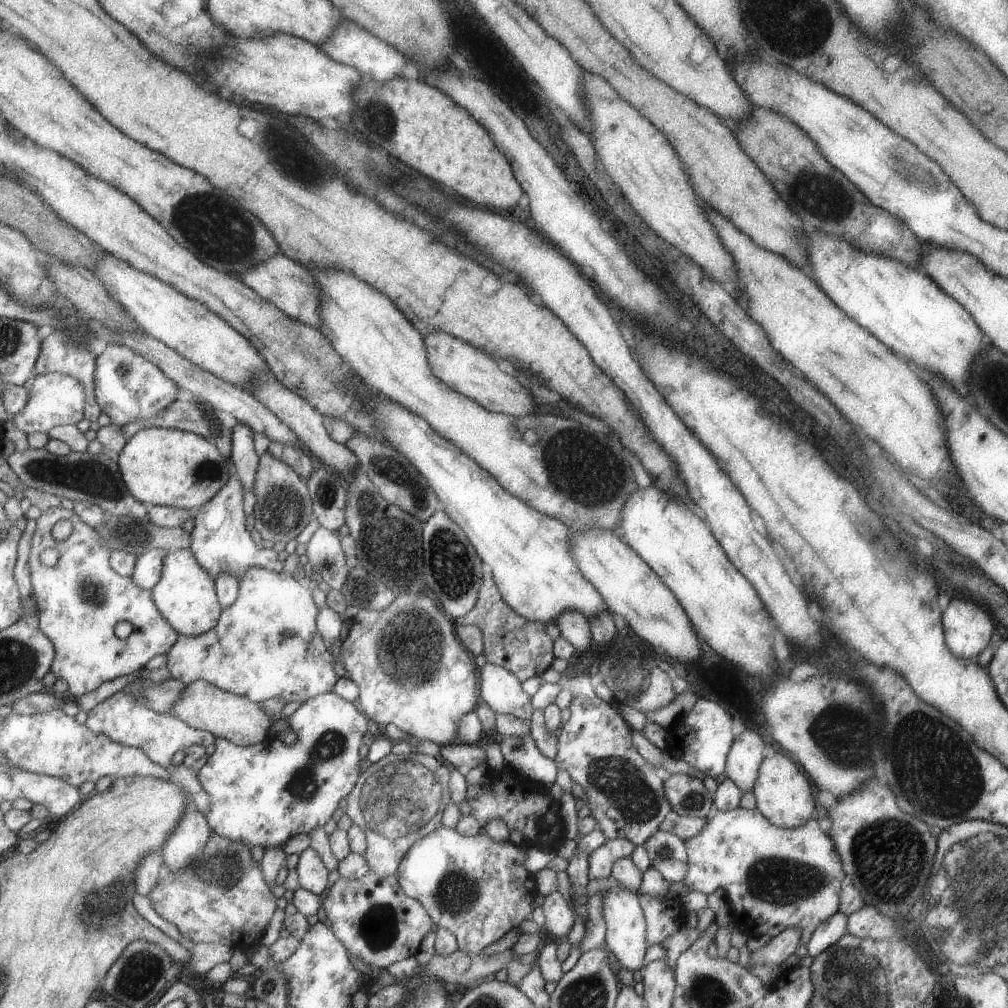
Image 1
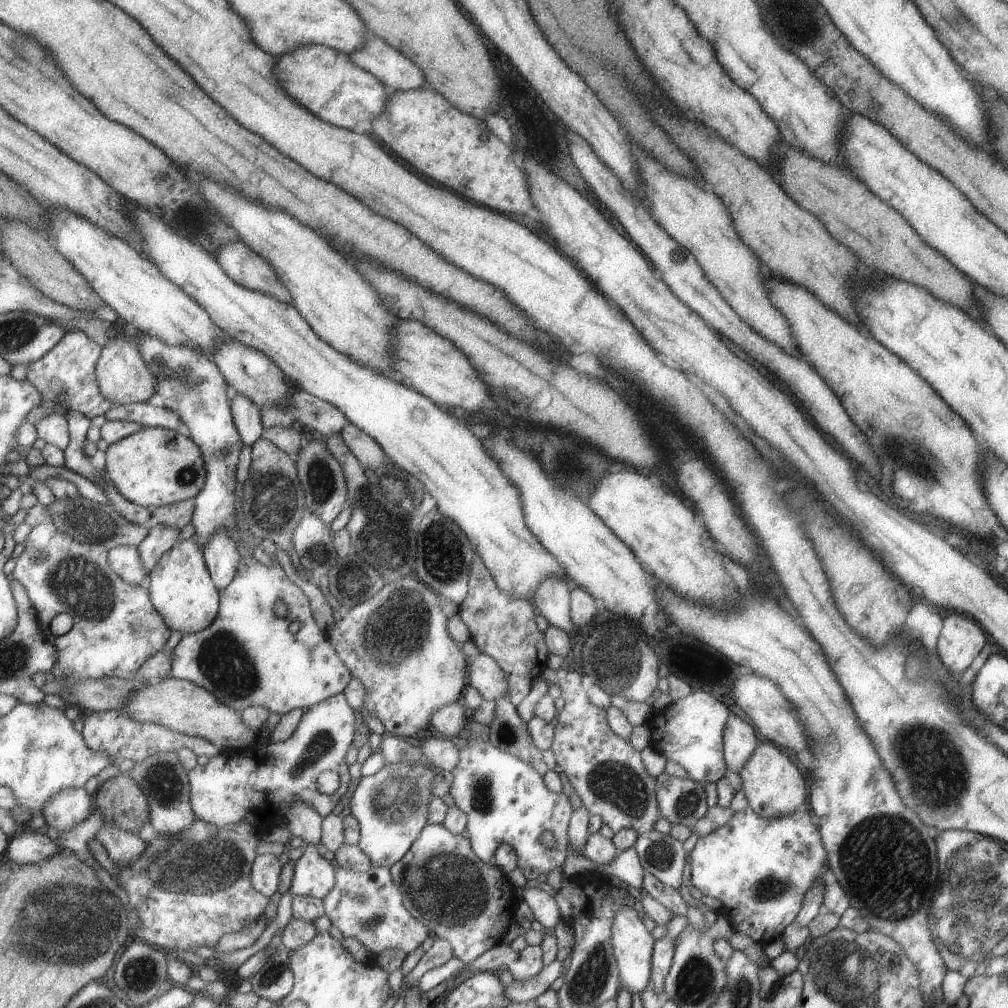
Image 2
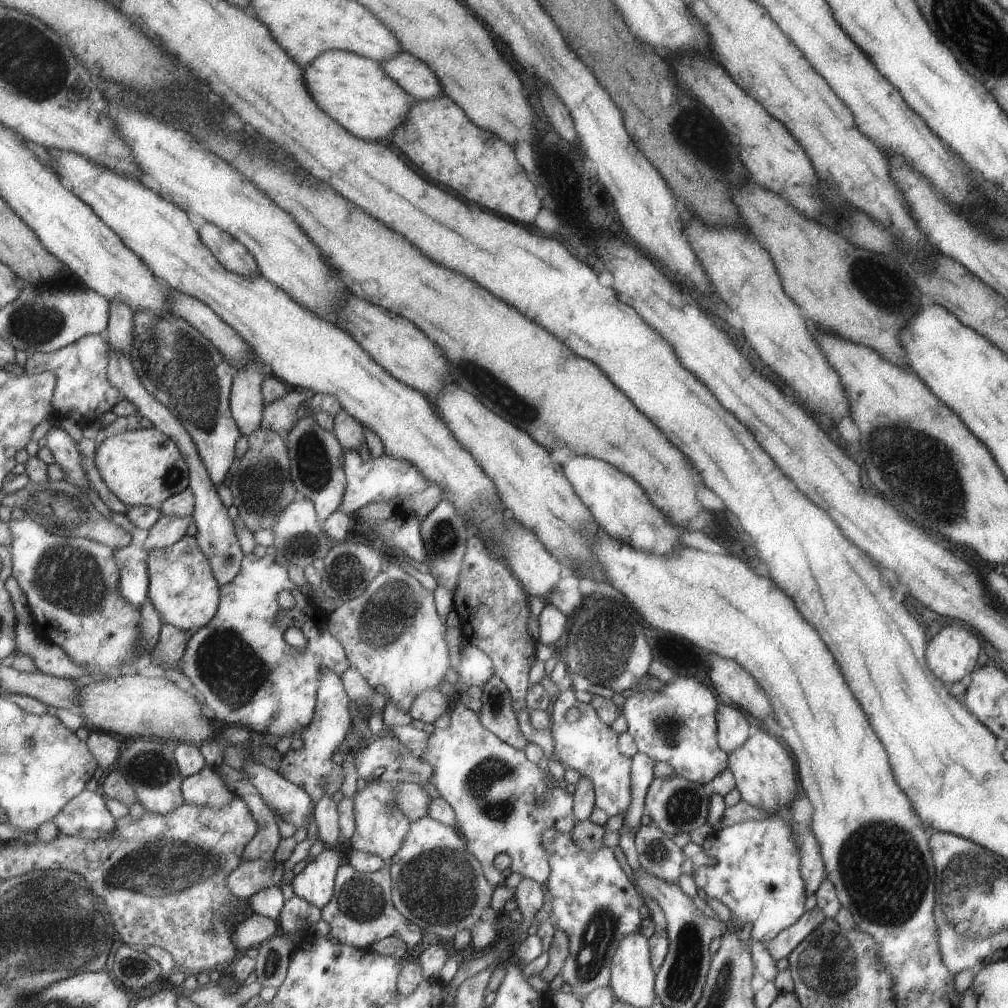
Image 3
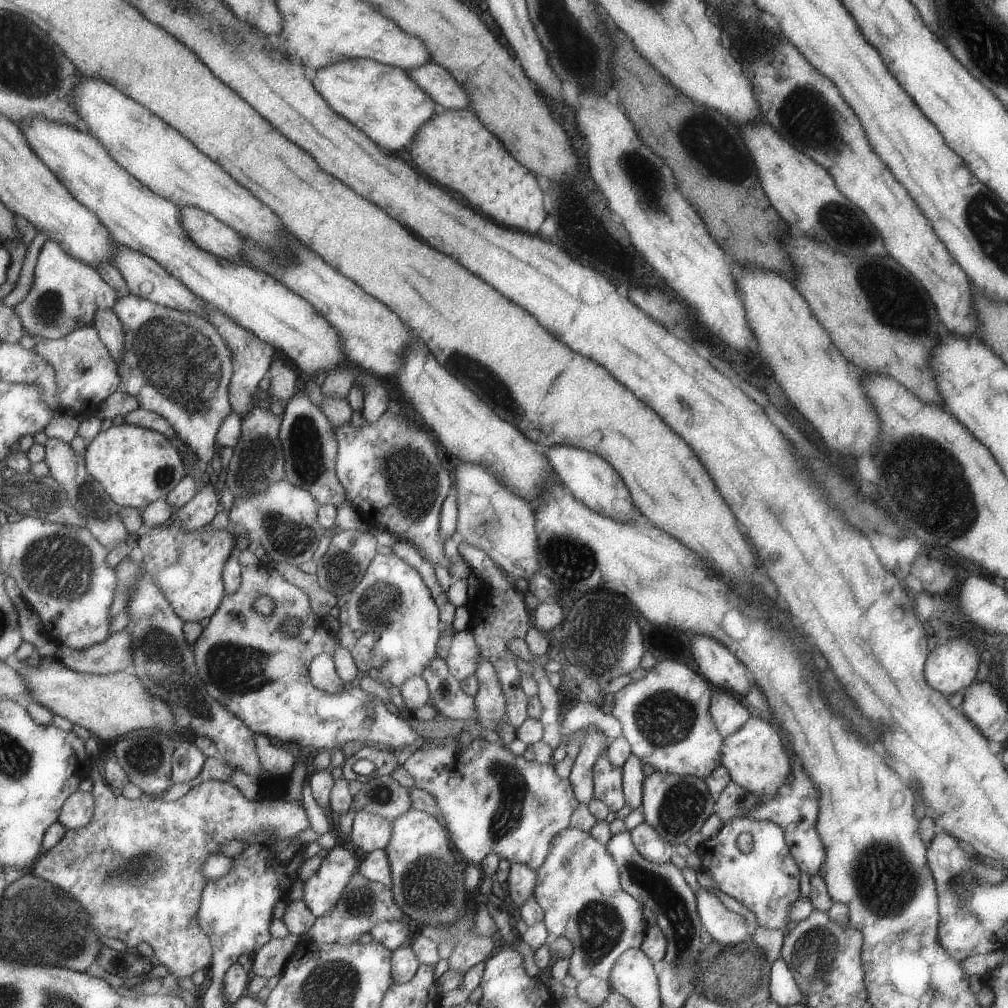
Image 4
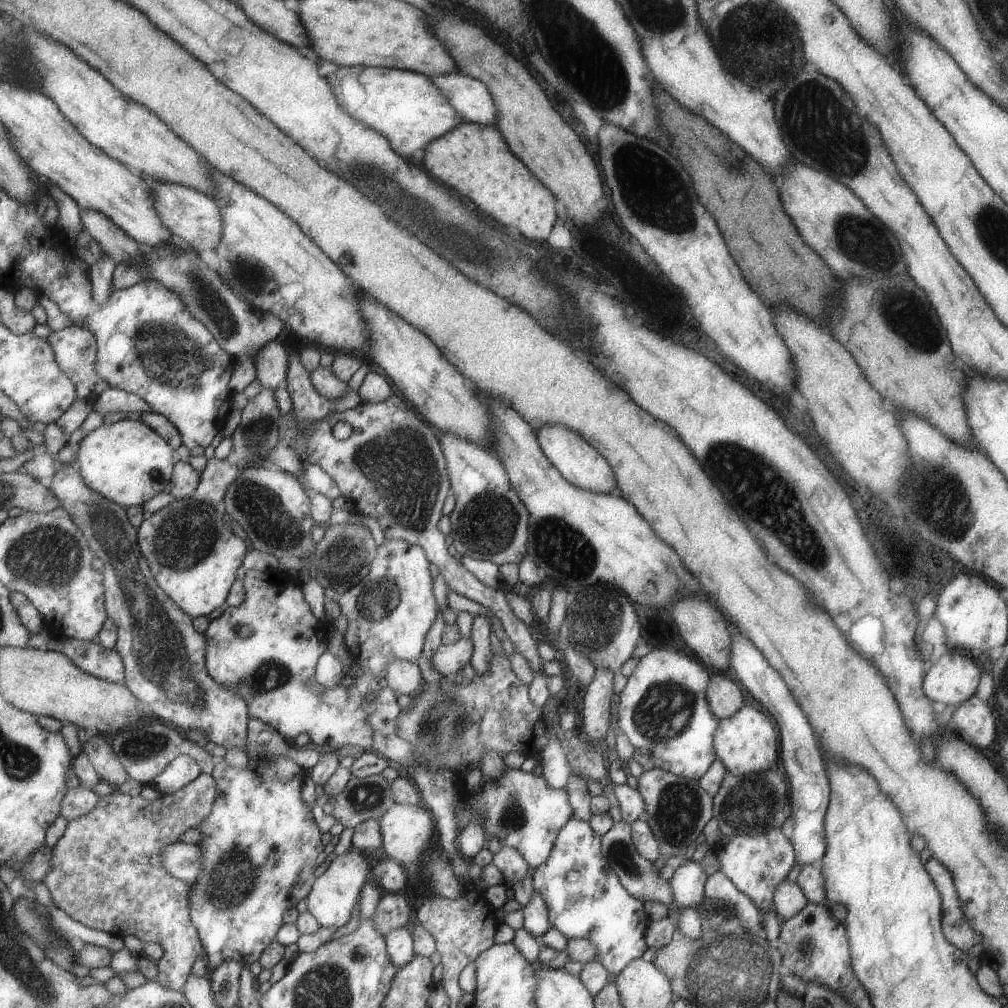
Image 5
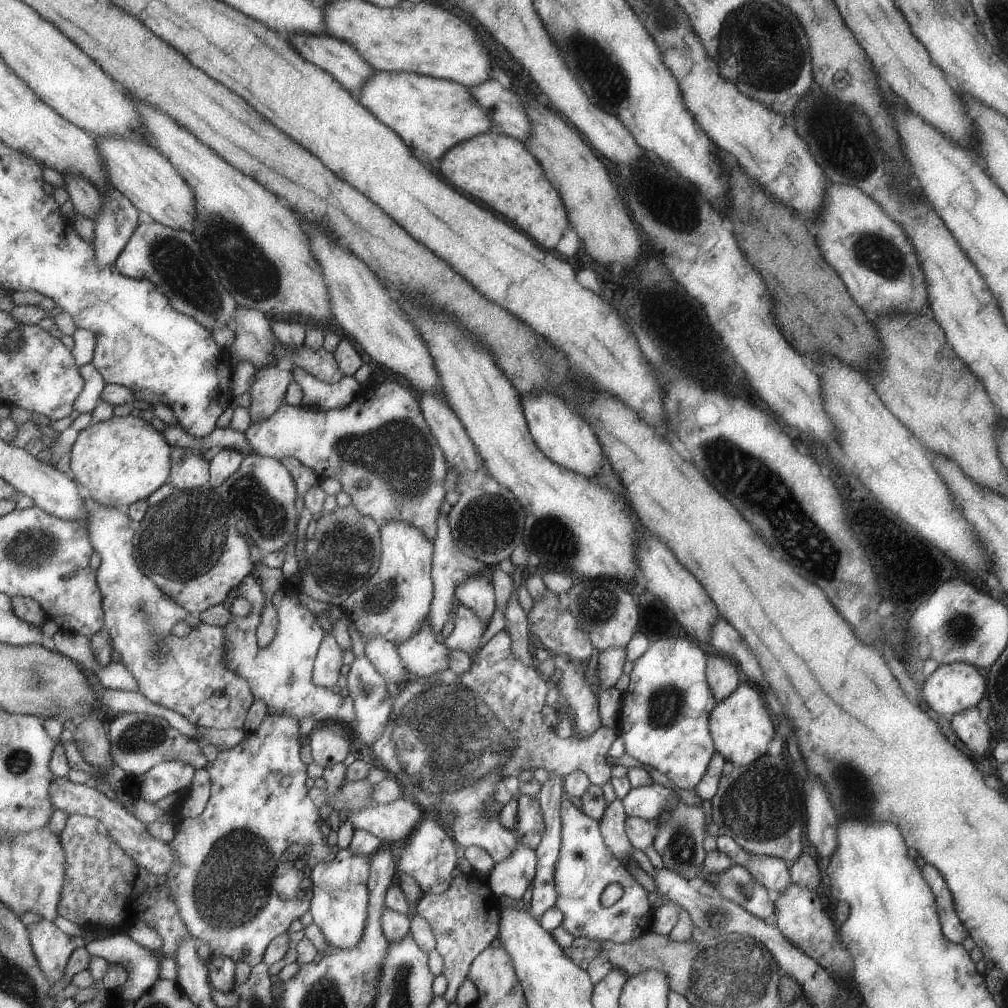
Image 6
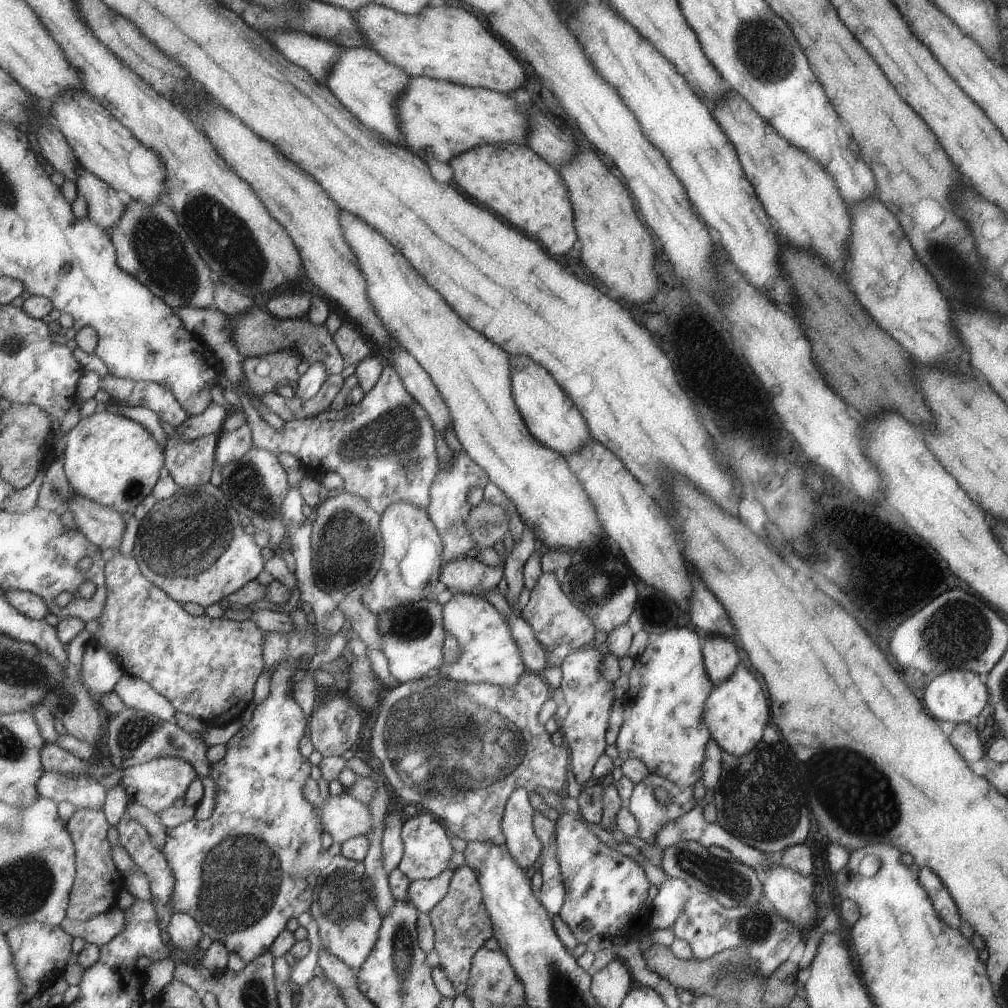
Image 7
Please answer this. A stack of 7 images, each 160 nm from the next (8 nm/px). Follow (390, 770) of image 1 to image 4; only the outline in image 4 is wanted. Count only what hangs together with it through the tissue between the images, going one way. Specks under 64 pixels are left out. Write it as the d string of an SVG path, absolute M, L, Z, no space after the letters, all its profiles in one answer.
M361 809L355 814L354 829L350 834L352 842L363 852L386 850L392 842L394 821L377 813Z

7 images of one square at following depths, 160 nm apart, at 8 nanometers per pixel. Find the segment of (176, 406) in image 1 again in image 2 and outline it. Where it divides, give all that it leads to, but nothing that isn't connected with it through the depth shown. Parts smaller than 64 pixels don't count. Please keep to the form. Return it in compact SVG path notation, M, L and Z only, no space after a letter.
M136 403L115 405L104 418L109 421L132 421L143 427L162 427L175 430L184 436L191 437L192 429L185 424L179 413L168 407L156 408L155 404Z

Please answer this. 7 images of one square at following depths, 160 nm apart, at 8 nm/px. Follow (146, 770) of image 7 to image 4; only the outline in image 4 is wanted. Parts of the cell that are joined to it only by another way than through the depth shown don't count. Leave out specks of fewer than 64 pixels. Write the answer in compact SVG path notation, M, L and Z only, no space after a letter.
M182 742L176 747L173 761L173 782L189 782L197 778L206 765L207 756L193 742Z

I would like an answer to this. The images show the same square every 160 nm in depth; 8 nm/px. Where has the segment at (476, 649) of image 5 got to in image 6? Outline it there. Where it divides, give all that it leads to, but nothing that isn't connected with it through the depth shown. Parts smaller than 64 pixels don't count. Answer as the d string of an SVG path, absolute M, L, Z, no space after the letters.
M489 575L465 576L465 580L461 584L455 585L454 598L457 598L465 608L472 610L484 625L488 624L491 614L495 612Z

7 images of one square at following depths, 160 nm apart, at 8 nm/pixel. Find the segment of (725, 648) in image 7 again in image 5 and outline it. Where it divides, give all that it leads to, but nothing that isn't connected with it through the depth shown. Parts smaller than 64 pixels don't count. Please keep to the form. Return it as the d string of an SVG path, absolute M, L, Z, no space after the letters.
M717 673L708 680L706 701L718 721L733 716L743 705L743 694L737 682Z

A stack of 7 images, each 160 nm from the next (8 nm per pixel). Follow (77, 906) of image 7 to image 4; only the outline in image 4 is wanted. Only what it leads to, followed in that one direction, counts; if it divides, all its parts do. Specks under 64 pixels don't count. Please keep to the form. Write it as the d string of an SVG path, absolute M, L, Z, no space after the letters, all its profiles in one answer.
M98 760L93 764L91 775L93 780L93 793L96 796L96 816L93 822L85 828L71 829L63 837L63 840L54 846L51 850L44 851L37 862L32 866L30 872L35 873L39 878L49 882L50 886L57 885L59 888L66 890L66 893L75 897L89 912L91 924L97 927L99 934L110 939L117 939L124 942L129 949L139 946L141 942L146 942L153 948L155 962L166 966L175 978L185 976L192 977L197 971L207 971L211 968L214 957L214 946L209 933L200 923L201 903L204 902L204 890L208 887L210 878L204 873L205 863L208 862L212 855L221 855L223 844L230 840L249 841L252 837L258 837L262 833L271 835L274 833L280 839L295 839L299 832L305 828L310 828L311 822L307 818L307 812L301 805L301 802L285 801L282 797L261 798L259 801L247 800L241 790L233 785L233 782L225 781L205 781L193 787L187 794L176 801L161 801L153 798L151 795L144 793L138 800L128 800L123 795L116 796L113 794L114 788L106 781L103 775L102 764Z

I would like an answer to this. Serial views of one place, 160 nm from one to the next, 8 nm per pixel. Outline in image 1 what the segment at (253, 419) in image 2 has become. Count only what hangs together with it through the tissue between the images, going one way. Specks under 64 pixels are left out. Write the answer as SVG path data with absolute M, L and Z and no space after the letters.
M238 422L233 428L232 456L235 472L243 482L244 491L255 489L255 480L259 469L259 454L255 450L253 434L255 430L243 422Z

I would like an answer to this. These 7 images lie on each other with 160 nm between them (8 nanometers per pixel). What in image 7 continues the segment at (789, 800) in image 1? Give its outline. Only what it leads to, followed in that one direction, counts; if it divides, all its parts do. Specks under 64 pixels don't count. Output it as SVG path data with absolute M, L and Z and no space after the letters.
M737 665L721 684L713 685L703 703L702 719L711 739L726 753L741 756L749 752L760 740L763 728L769 724L769 706L759 682L746 668Z

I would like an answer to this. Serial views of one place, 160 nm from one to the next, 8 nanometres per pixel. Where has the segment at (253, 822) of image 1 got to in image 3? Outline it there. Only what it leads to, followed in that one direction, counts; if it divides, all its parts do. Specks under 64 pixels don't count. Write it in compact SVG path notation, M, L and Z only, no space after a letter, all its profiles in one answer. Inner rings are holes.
M327 670L321 674L321 682L318 692L317 714L313 718L313 724L303 728L300 737L303 740L302 748L289 750L282 756L278 772L283 774L290 782L301 786L317 803L328 792L330 796L335 796L343 788L345 782L345 770L333 762L333 756L342 750L343 742L354 726L357 716L349 710L349 694L344 686L344 681L339 674ZM207 766L195 776L184 778L182 792L186 802L213 808L223 808L233 802L237 794L227 788L225 778L216 769L217 767ZM327 778L327 782L323 782Z

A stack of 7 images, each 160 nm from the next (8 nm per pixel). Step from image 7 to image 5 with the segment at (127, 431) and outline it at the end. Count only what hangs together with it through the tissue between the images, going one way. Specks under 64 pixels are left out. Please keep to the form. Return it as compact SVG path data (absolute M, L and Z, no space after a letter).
M121 419L102 425L80 444L79 469L84 481L109 500L131 508L144 506L161 493L171 493L176 449L143 421Z

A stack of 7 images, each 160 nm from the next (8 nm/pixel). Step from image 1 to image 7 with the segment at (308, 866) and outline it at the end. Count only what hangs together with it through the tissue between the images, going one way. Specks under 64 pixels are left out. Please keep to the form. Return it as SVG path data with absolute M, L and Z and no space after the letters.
M337 855L330 865L319 872L317 896L309 910L318 923L322 946L357 971L372 954L384 923L371 897L370 882L364 861Z

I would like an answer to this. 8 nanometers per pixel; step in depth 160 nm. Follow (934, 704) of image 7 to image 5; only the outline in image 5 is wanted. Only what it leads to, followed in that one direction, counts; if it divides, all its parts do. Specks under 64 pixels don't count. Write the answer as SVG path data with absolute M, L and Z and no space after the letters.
M962 652L943 653L936 662L925 671L922 689L931 701L949 704L961 704L977 688L981 667Z

